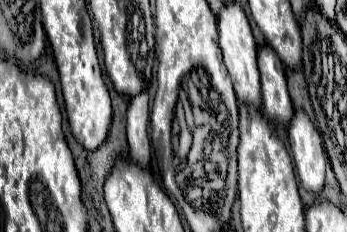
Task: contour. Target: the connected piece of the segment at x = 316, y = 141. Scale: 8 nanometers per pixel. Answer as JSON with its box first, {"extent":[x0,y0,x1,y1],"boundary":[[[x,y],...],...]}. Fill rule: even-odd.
{"extent":[289,110,327,194],"boundary":[[[297,110],[289,122],[289,144],[303,188],[319,194],[325,186],[327,154],[323,138],[305,110]]]}

